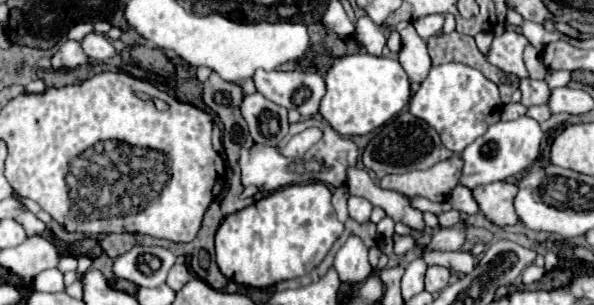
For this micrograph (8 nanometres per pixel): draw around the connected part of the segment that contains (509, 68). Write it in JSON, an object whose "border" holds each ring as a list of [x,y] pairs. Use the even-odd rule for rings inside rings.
{"border":[[[506,31],[502,37],[494,39],[492,49],[488,53],[488,61],[498,69],[502,69],[504,73],[512,73],[520,79],[526,79],[530,77],[522,61],[522,53],[526,45],[530,45],[530,41],[522,33]]]}

